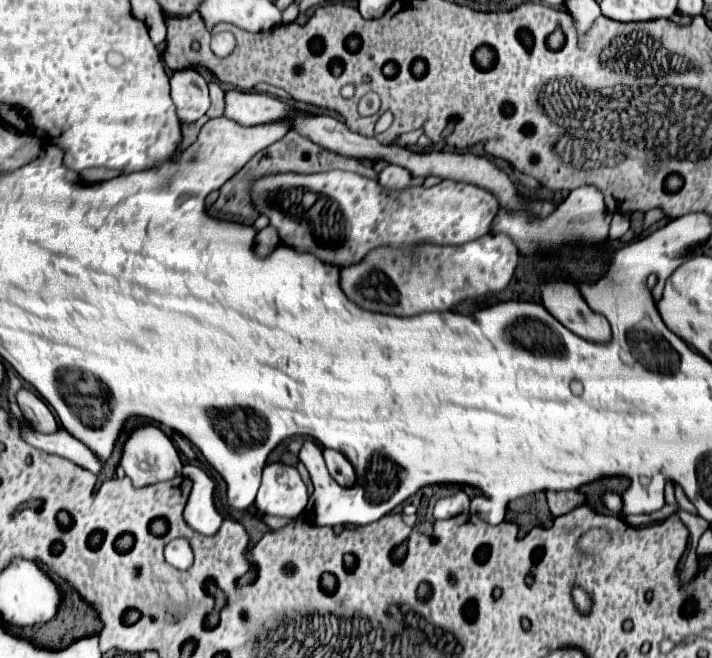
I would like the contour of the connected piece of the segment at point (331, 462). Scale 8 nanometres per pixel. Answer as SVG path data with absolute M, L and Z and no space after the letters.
M323 450L323 458L329 468L329 474L333 476L333 480L337 484L341 484L343 488L349 488L355 484L355 470L353 470L351 462L347 462L347 458L343 458L343 454L339 454L335 450Z

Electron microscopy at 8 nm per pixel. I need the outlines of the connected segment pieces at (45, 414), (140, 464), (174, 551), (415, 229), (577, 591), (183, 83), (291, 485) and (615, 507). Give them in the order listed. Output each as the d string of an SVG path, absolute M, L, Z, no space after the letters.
M27 388L19 390L17 392L17 404L19 404L23 416L29 422L33 422L33 426L37 430L41 430L43 434L51 434L58 429L58 423L53 413L35 392L31 392Z
M157 426L135 428L135 432L125 442L125 450L123 450L119 464L125 468L125 474L133 480L135 486L147 486L147 484L173 480L183 470L183 462L181 462L177 448Z
M175 540L165 547L165 560L179 568L179 570L187 570L193 566L194 554L187 541Z
M331 170L325 174L277 174L269 178L261 178L253 186L255 202L261 214L271 218L271 226L279 228L281 242L295 246L297 250L307 250L319 256L323 262L349 266L365 258L369 250L375 246L409 246L415 242L435 242L435 244L465 244L485 236L491 230L491 222L499 212L497 198L475 184L441 180L437 186L425 188L409 188L409 190L387 190L375 180L367 180L353 172Z
M579 586L573 588L573 602L581 612L589 612L589 608L593 608L593 598L589 598L589 594L583 594Z
M193 68L173 72L171 76L171 98L177 106L177 116L181 126L189 126L197 122L197 118L205 116L211 106L207 80Z
M267 464L263 470L261 488L255 506L263 514L277 514L287 518L297 518L305 512L309 502L307 486L303 484L299 472L285 464Z
M609 492L609 494L601 494L601 504L603 508L609 510L609 514L617 516L621 512L621 496L615 494L615 492Z

